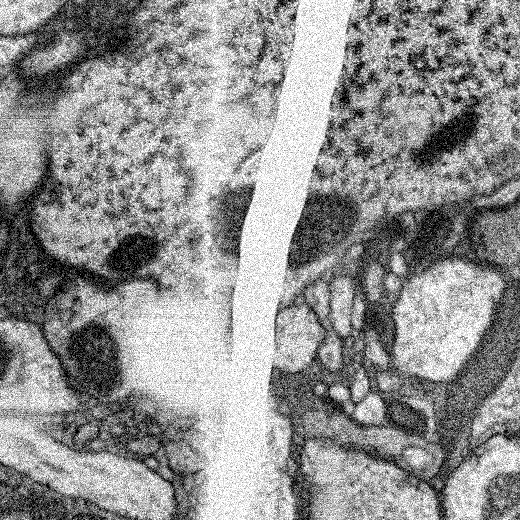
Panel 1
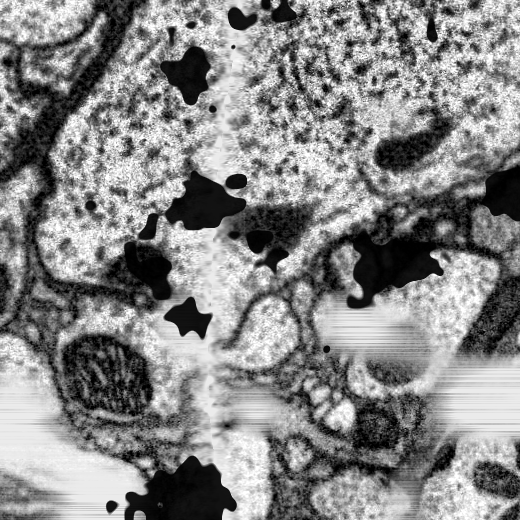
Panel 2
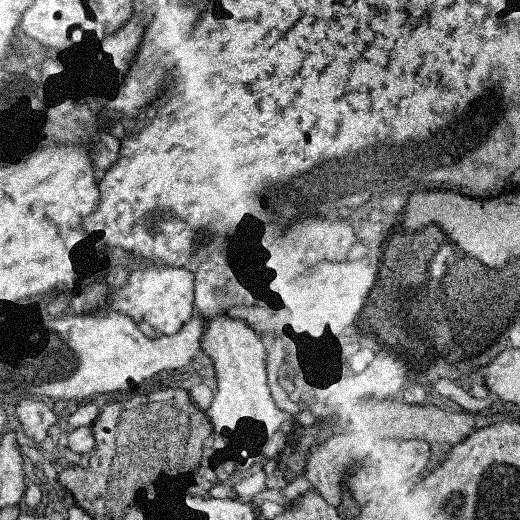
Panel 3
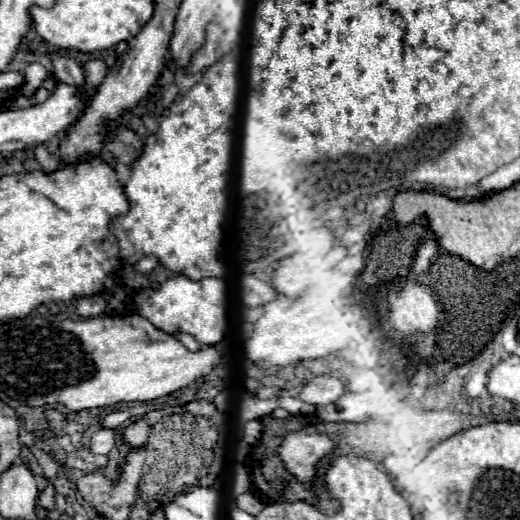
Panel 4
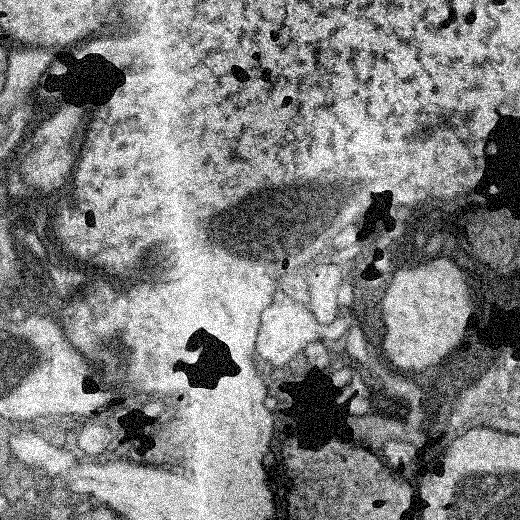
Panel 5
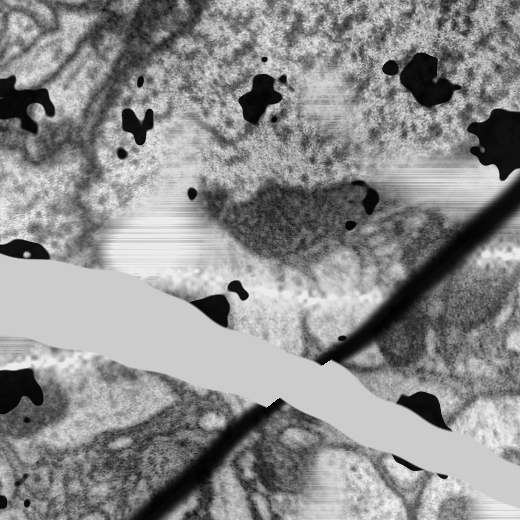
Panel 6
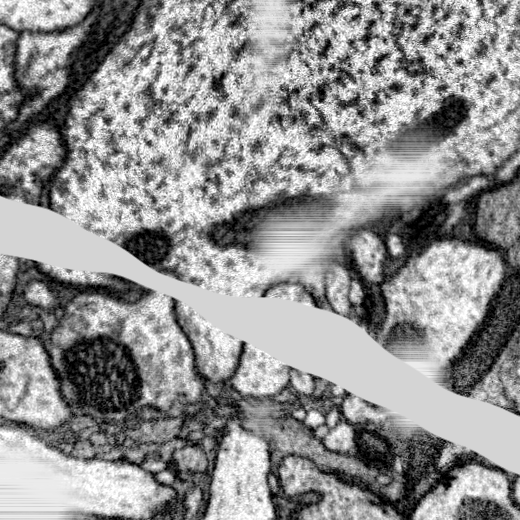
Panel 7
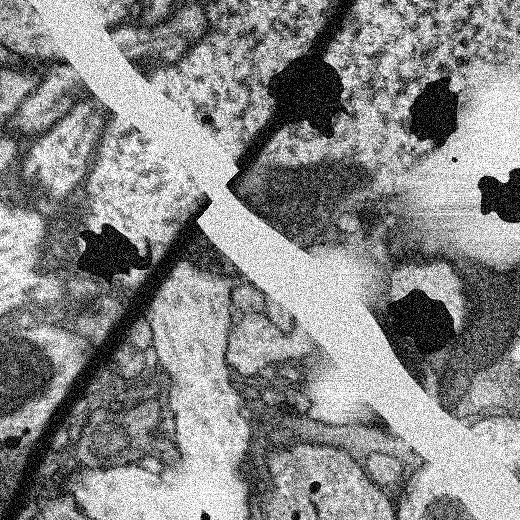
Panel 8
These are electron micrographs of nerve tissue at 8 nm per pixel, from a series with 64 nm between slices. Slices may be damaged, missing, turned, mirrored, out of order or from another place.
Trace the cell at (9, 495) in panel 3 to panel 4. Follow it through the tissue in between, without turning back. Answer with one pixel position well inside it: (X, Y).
(17, 495)

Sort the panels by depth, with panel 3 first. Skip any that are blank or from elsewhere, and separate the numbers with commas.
3, 4, 6, 8, 5, 1, 7, 2

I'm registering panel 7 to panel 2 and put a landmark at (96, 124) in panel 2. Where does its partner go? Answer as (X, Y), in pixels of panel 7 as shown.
(101, 102)

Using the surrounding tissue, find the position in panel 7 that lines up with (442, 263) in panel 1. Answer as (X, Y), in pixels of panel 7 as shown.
(440, 247)

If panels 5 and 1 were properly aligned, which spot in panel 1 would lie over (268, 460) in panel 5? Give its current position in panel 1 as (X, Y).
(288, 465)

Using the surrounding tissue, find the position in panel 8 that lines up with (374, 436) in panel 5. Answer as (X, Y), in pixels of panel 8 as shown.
(353, 448)

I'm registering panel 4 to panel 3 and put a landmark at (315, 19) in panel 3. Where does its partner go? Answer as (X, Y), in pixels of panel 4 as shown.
(292, 16)

